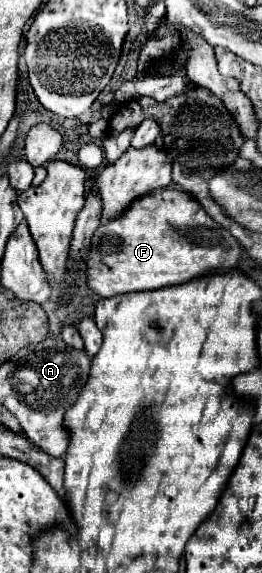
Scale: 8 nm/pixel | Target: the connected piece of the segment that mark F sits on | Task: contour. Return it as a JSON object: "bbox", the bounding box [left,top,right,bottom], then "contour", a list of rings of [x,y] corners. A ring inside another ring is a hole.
{"bbox":[86,189,242,297],"contour":[[[178,189],[150,191],[132,201],[124,215],[100,225],[94,235],[86,257],[86,285],[100,297],[114,297],[132,291],[152,291],[168,285],[186,283],[208,271],[228,271],[238,265],[242,255],[240,243],[220,227],[190,195]]]}

